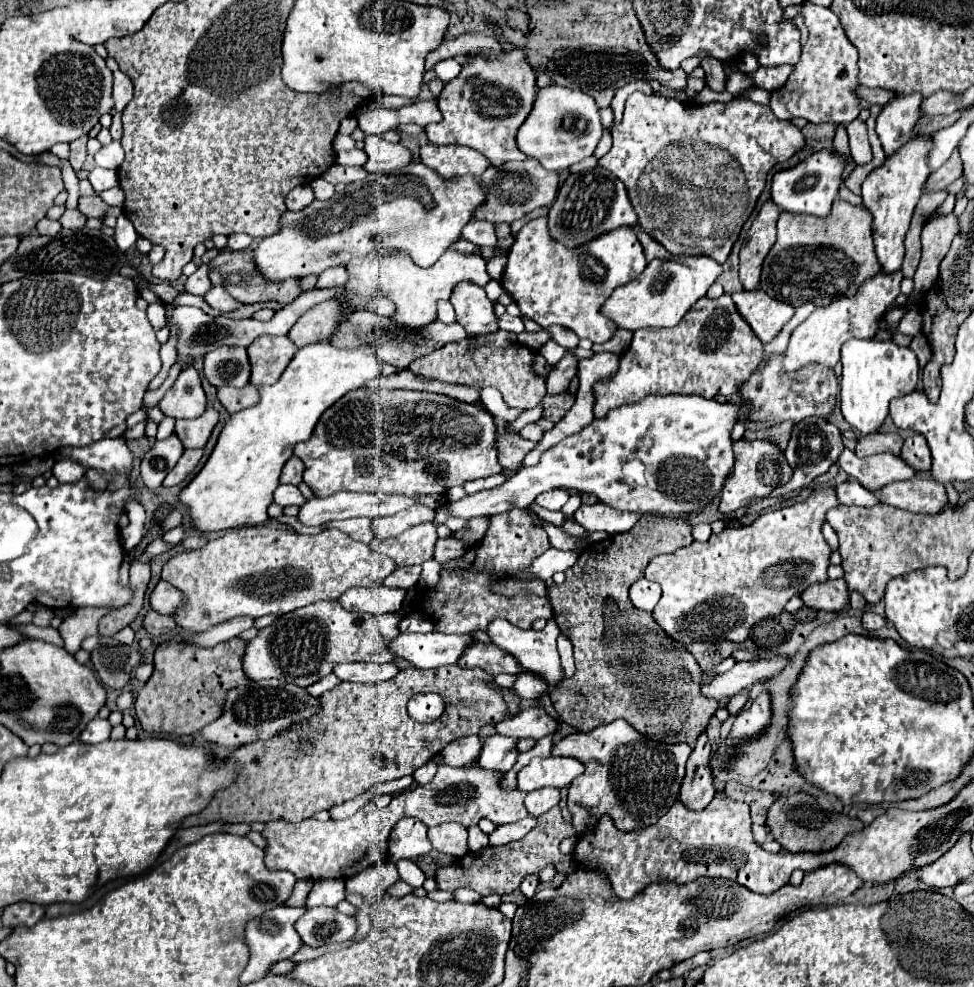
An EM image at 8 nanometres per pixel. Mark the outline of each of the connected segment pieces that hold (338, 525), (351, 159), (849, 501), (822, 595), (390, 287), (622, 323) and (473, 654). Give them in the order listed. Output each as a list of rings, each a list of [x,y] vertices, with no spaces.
[[[357,517],[357,519],[345,519],[345,521],[329,521],[323,525],[325,529],[339,529],[347,535],[351,535],[357,541],[363,543],[371,543],[375,539],[375,535],[371,533],[371,519],[367,517]]]
[[[351,149],[351,151],[339,151],[337,163],[339,165],[363,165],[367,161],[367,153],[363,149]]]
[[[847,479],[843,483],[837,483],[835,485],[835,493],[837,493],[839,503],[843,503],[843,505],[871,507],[871,505],[877,505],[879,503],[879,499],[869,489],[865,489],[863,485],[859,485],[853,479]]]
[[[827,579],[819,585],[811,585],[799,597],[807,607],[819,611],[843,611],[849,605],[847,585],[843,579]]]
[[[447,249],[431,269],[417,267],[405,253],[399,253],[399,251],[393,251],[393,253],[377,251],[375,257],[381,261],[381,267],[375,277],[377,279],[375,281],[377,293],[389,297],[395,305],[395,313],[389,319],[393,323],[409,327],[409,329],[419,329],[429,323],[435,323],[437,321],[437,301],[449,299],[451,289],[459,283],[459,279],[471,279],[471,277],[467,277],[467,271],[465,271],[471,267],[471,261],[483,261],[477,255],[465,257],[465,255],[451,251],[451,249]]]
[[[679,255],[667,261],[651,261],[645,271],[631,283],[621,285],[603,305],[603,315],[617,323],[621,329],[637,331],[641,327],[675,327],[683,315],[705,297],[707,289],[723,273],[723,267],[711,257]]]
[[[473,641],[471,649],[467,649],[467,653],[463,653],[463,657],[459,657],[457,661],[461,667],[481,667],[491,675],[499,675],[499,673],[519,673],[521,665],[505,651],[501,651],[497,645],[493,643],[481,643],[481,641]]]

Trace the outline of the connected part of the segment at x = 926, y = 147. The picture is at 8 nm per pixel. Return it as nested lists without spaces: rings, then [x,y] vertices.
[[[915,137],[903,145],[903,149],[887,155],[883,165],[873,169],[867,179],[863,181],[863,205],[873,215],[873,229],[875,229],[875,253],[885,273],[897,271],[901,267],[905,249],[903,239],[909,229],[909,221],[913,209],[923,193],[923,185],[931,175],[927,165],[927,153],[931,151],[931,137]]]

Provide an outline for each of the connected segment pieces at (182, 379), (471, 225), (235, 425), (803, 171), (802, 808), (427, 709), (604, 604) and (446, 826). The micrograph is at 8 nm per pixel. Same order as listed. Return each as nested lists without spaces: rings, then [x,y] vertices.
[[[191,365],[183,369],[173,387],[159,401],[159,409],[173,419],[195,419],[205,411],[205,391],[197,369]]]
[[[469,221],[465,227],[463,227],[463,239],[475,243],[475,245],[495,245],[497,237],[495,237],[495,227],[493,223],[487,223],[487,221]]]
[[[321,341],[321,343],[311,343],[307,347],[301,347],[275,385],[257,387],[259,397],[261,397],[257,405],[231,415],[231,419],[221,429],[219,441],[209,461],[197,473],[197,477],[179,493],[179,499],[181,503],[187,505],[195,527],[201,531],[221,531],[221,529],[231,529],[231,527],[247,527],[247,525],[265,523],[269,519],[267,507],[269,503],[273,503],[273,491],[279,485],[281,467],[293,455],[293,447],[311,437],[325,409],[329,409],[345,393],[363,387],[367,381],[375,379],[379,373],[381,373],[381,361],[373,345],[359,345],[355,349],[337,349],[337,347],[331,347],[327,341]]]
[[[817,151],[809,155],[805,161],[791,169],[777,171],[773,175],[771,185],[771,199],[781,211],[799,213],[799,215],[815,215],[815,217],[827,217],[831,211],[831,203],[837,197],[837,191],[841,187],[841,173],[843,173],[843,157],[839,157],[835,151]]]
[[[819,791],[819,795],[795,793],[791,797],[777,799],[767,813],[767,827],[775,841],[791,853],[825,853],[835,849],[835,845],[839,845],[849,833],[861,831],[863,823],[857,817],[851,817],[837,797]]]
[[[425,693],[425,695],[415,695],[409,701],[409,715],[415,721],[435,721],[441,713],[443,713],[443,699],[439,695],[433,693]]]
[[[645,515],[631,531],[611,535],[601,543],[585,547],[577,563],[565,571],[565,583],[549,587],[547,597],[555,609],[553,617],[561,633],[573,643],[577,667],[573,677],[563,679],[559,689],[551,691],[551,701],[561,719],[577,731],[593,731],[599,725],[625,719],[641,735],[655,741],[693,745],[695,737],[707,729],[709,719],[717,711],[717,701],[703,697],[703,691],[699,689],[703,681],[701,667],[697,665],[695,657],[683,645],[679,645],[679,641],[671,641],[671,637],[667,637],[663,629],[655,625],[651,613],[635,609],[629,599],[631,583],[644,577],[644,571],[655,555],[671,553],[689,543],[693,543],[689,521]]]
[[[443,823],[429,829],[429,837],[435,849],[447,855],[465,855],[467,849],[467,827],[455,823]]]

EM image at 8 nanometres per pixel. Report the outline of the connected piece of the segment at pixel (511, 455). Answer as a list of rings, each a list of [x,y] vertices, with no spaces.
[[[497,421],[497,453],[499,453],[499,463],[503,469],[517,471],[521,467],[523,457],[535,447],[533,441],[523,439],[519,433],[509,431],[507,421]]]

